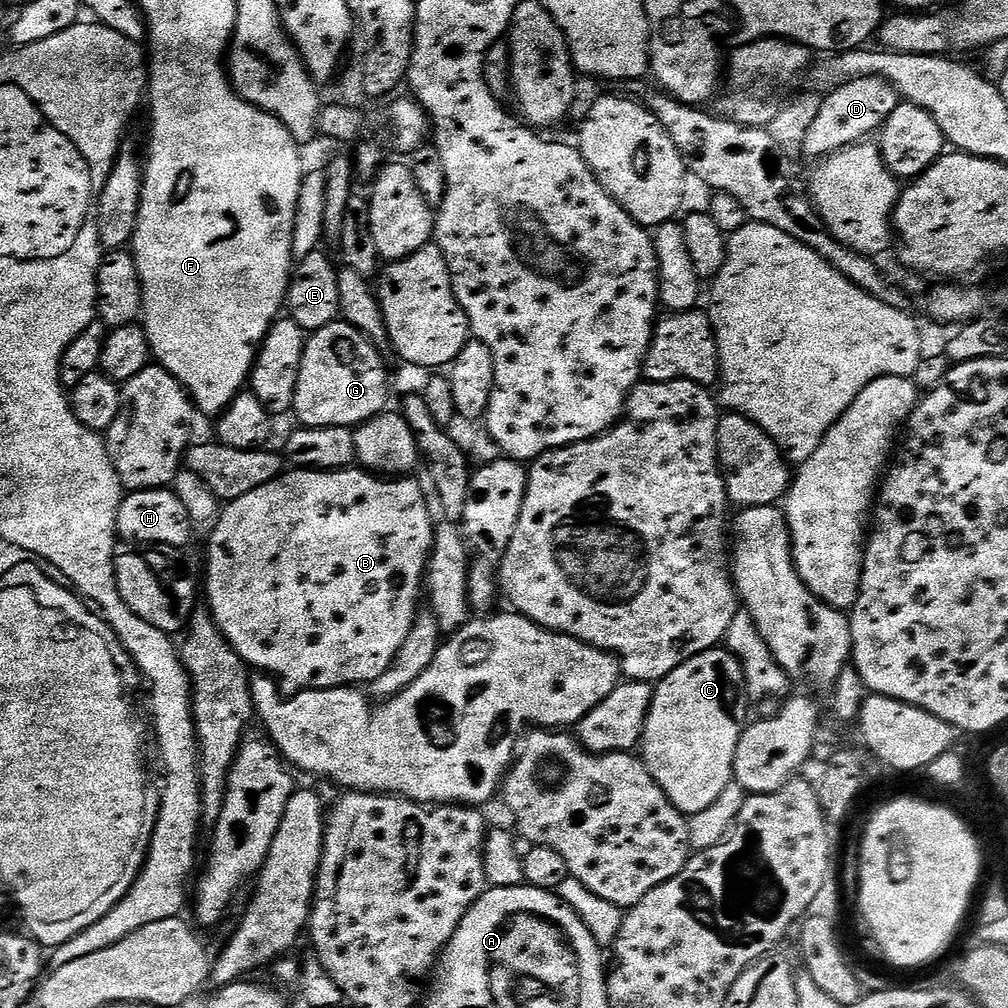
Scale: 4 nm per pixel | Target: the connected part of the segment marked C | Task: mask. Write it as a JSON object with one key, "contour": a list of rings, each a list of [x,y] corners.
{"contour":[[[724,646],[711,648],[690,658],[655,685],[652,705],[644,723],[642,759],[669,802],[685,816],[691,818],[706,810],[706,806],[714,806],[714,802],[718,802],[718,794],[733,783],[734,754],[738,750],[741,731],[749,719],[748,704],[750,697],[744,666]]]}

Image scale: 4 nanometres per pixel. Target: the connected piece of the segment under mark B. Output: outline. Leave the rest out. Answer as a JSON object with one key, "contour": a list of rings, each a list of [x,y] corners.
{"contour":[[[359,466],[341,468],[338,472],[288,470],[266,482],[266,486],[258,486],[258,490],[250,490],[250,494],[242,494],[242,498],[223,505],[218,519],[211,525],[212,537],[208,540],[206,608],[245,664],[279,678],[292,690],[368,686],[373,680],[382,678],[386,666],[394,662],[398,650],[402,650],[402,642],[406,642],[406,634],[410,634],[415,624],[418,615],[416,603],[420,596],[422,600],[422,585],[426,580],[428,557],[432,550],[434,519],[419,482],[412,479],[416,478],[385,478]]]}

